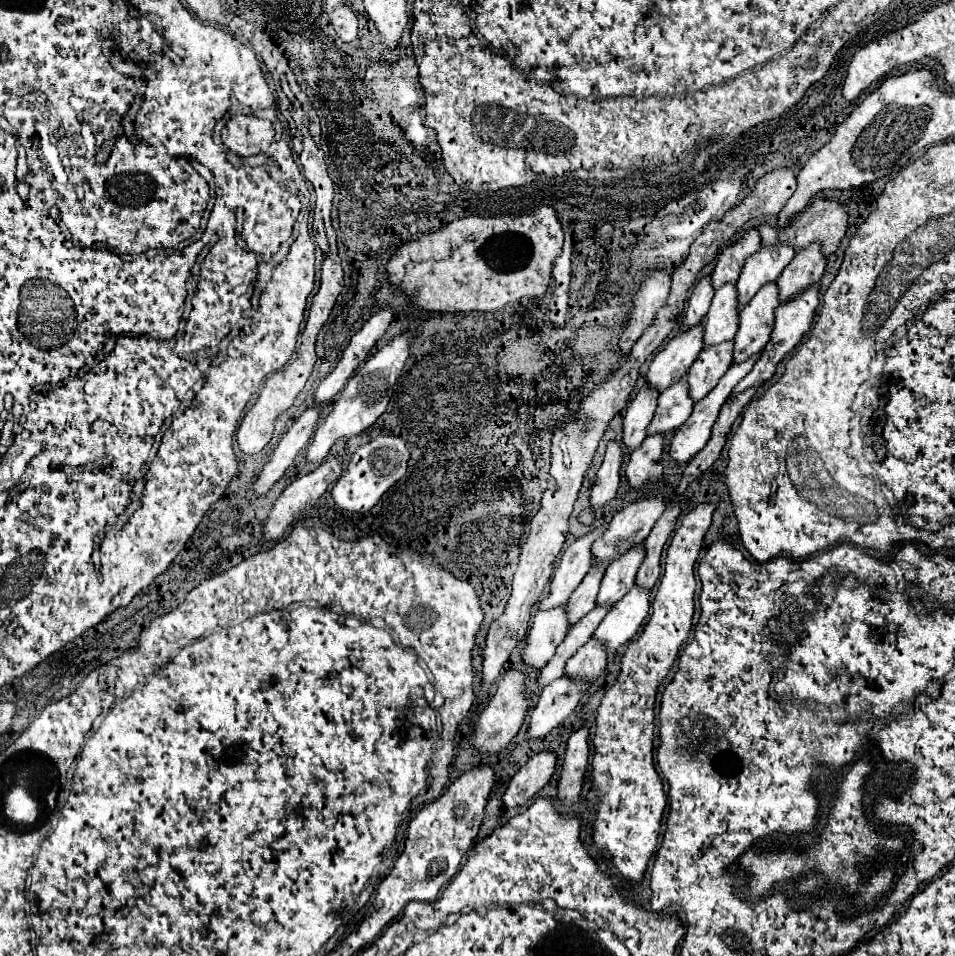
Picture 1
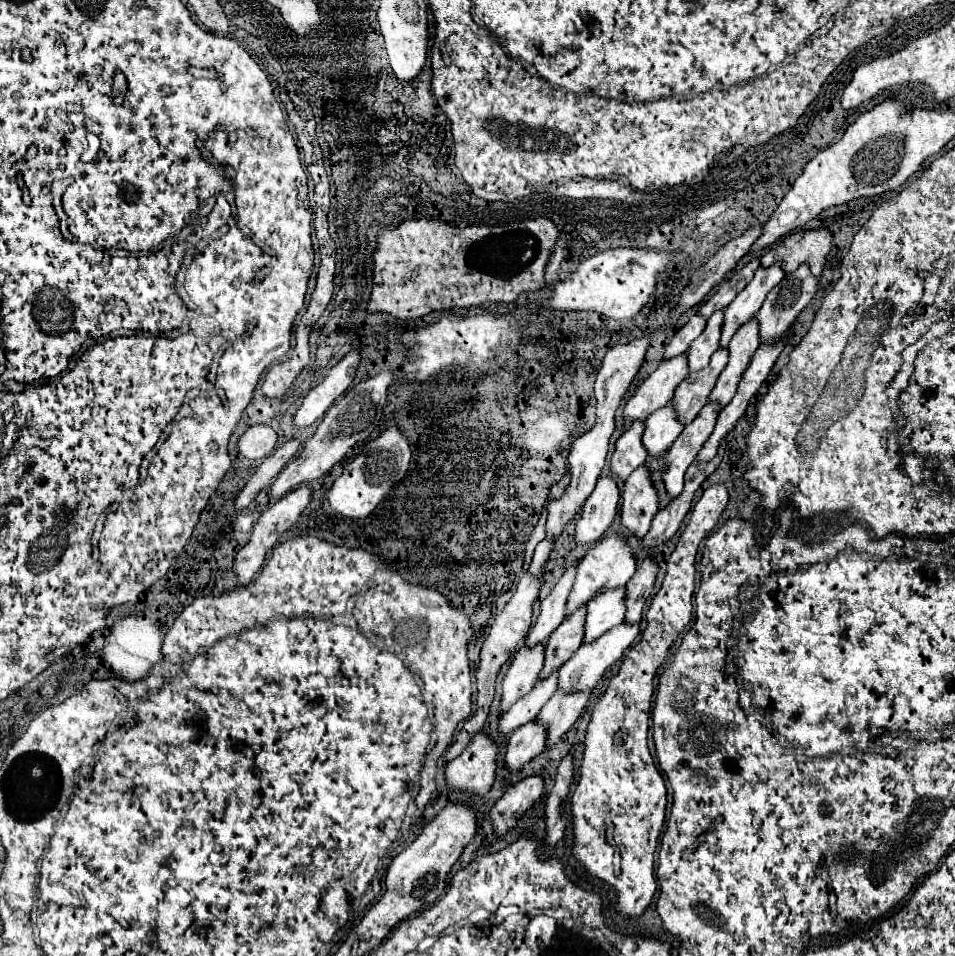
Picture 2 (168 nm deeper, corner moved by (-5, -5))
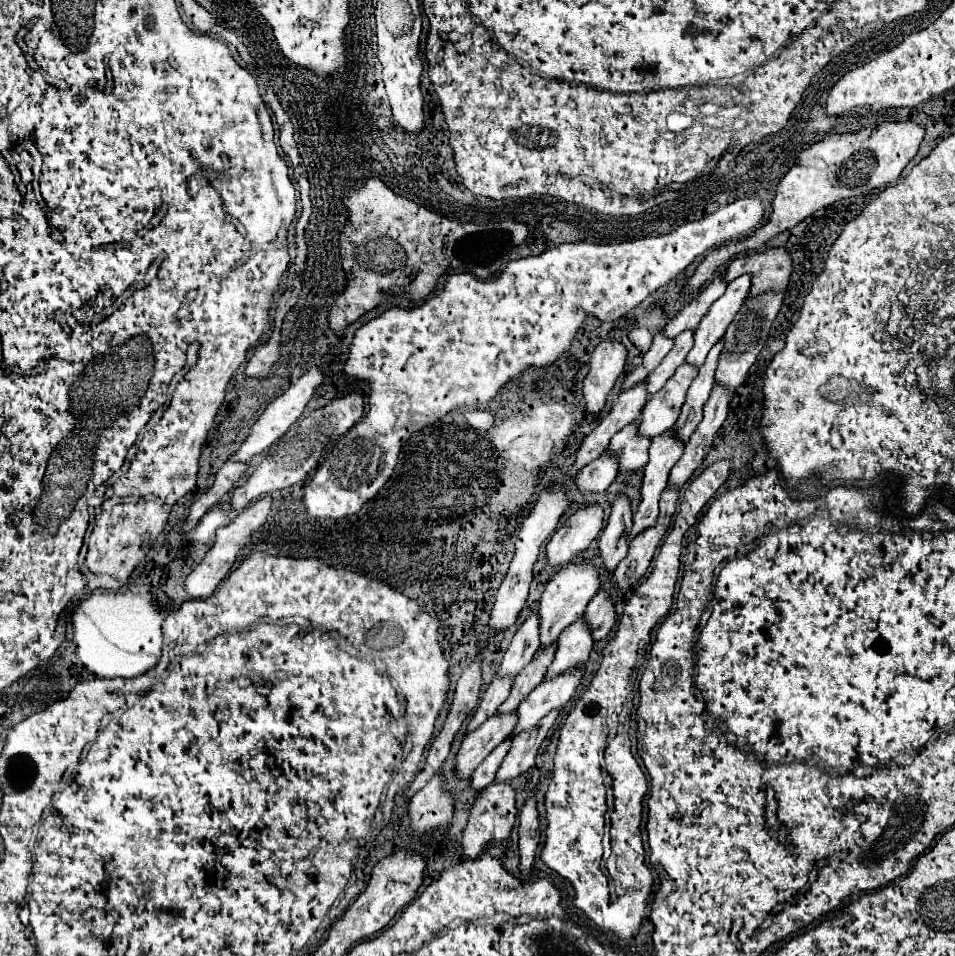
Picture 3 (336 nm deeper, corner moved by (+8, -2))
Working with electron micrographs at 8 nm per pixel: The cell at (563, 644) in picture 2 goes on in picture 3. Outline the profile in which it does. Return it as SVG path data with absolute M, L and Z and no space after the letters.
M549 646L545 650L539 650L535 654L535 658L531 660L531 664L527 664L523 668L523 672L515 678L513 682L513 688L511 688L511 694L509 698L499 706L499 714L507 714L507 712L513 712L517 710L517 706L525 700L525 696L537 688L545 676L545 670L549 666L549 662L553 662L553 654L555 654L555 648L557 646Z

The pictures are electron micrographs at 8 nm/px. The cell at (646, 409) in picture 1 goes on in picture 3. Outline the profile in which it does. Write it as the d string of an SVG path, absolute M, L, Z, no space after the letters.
M599 456L591 464L587 464L579 476L575 478L575 486L583 494L599 494L605 492L617 476L617 460L611 456Z

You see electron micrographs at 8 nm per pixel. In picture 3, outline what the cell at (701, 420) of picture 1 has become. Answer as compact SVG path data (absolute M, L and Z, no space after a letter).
M665 432L651 440L649 462L643 470L643 486L641 486L641 504L633 514L633 526L627 532L627 540L633 540L637 534L653 526L659 514L659 498L667 486L667 478L675 462L681 458L683 446L675 438L675 434Z

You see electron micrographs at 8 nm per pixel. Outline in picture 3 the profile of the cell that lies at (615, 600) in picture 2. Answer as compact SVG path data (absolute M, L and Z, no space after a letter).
M579 618L559 636L557 652L555 652L551 666L547 668L545 680L557 678L559 674L567 672L569 668L583 668L587 658L589 658L591 648L593 648L591 630L583 622L583 618Z

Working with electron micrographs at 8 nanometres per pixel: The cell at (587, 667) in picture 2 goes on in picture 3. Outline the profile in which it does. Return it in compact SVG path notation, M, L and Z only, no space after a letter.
M569 670L553 680L541 682L517 708L517 724L507 738L517 736L521 730L535 728L551 710L561 710L573 696L581 676L583 670Z

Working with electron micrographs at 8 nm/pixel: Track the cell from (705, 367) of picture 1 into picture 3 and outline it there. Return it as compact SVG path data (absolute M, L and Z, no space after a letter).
M683 364L667 380L667 384L651 400L647 400L647 404L641 410L641 420L639 420L641 424L637 426L637 432L641 436L655 438L673 426L685 402L685 392L689 388L689 382L693 382L695 376L697 368Z

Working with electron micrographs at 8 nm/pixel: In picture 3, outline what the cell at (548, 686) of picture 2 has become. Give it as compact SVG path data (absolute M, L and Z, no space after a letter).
M515 712L499 716L495 714L477 730L469 732L455 756L455 776L461 780L469 780L473 770L483 762L483 758L489 756L489 752L497 744L501 744L507 738L507 734L511 734L515 722L517 722Z

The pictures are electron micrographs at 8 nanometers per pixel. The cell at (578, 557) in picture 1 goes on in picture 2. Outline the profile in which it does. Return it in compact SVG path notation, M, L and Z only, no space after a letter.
M572 563L566 573L560 577L560 581L556 583L556 587L548 593L548 597L542 599L542 607L540 607L540 615L536 619L536 623L532 625L526 645L532 647L540 641L546 641L550 637L550 633L564 621L566 617L566 597L570 595L570 589L574 587L574 573L576 573L576 563Z

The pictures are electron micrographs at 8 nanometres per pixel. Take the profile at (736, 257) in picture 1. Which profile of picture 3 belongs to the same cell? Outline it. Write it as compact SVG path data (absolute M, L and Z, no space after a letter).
M717 276L715 280L711 280L707 284L705 290L699 292L697 298L693 298L665 328L663 334L669 338L675 338L677 334L681 334L683 330L697 330L701 318L707 314L707 310L711 308L711 304L725 292L725 282L721 276Z

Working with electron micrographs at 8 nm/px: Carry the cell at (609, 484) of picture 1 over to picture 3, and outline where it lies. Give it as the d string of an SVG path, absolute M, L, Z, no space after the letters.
M593 504L577 510L565 526L561 526L549 540L545 550L545 564L553 568L567 566L577 554L585 552L603 528L603 510Z

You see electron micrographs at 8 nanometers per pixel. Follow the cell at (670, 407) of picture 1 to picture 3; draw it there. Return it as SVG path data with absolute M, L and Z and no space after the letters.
M633 422L633 424L625 426L623 430L619 430L611 438L607 452L617 458L619 470L623 474L633 474L647 464L649 444L651 444L651 440L639 436L637 434L637 422Z

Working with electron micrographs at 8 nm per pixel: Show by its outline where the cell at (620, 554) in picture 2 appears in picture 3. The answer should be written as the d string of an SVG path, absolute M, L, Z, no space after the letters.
M569 564L563 566L549 582L539 602L539 632L541 632L541 648L551 646L557 642L559 634L573 624L577 618L581 618L581 612L589 604L589 600L599 592L601 584L601 568L595 568L593 564Z

